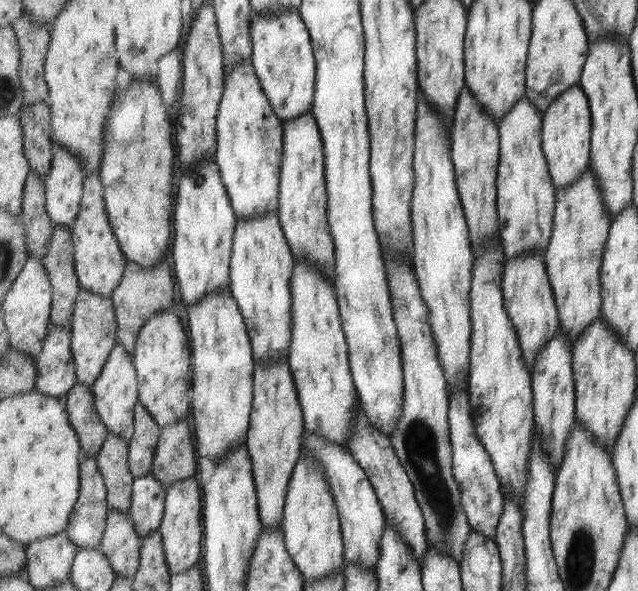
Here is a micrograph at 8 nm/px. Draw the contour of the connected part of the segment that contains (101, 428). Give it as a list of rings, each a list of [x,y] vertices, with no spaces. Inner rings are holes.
[[[77,383],[65,397],[64,409],[80,438],[83,458],[98,459],[109,431],[96,411],[94,393]]]

